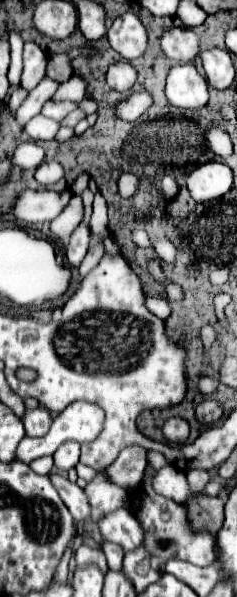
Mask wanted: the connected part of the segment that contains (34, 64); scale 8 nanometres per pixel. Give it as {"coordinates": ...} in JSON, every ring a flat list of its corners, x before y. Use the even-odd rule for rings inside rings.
{"coordinates":[[31,40,25,42,21,86,25,90,31,90,45,76,45,66,47,66,47,54,35,42,31,42]]}

